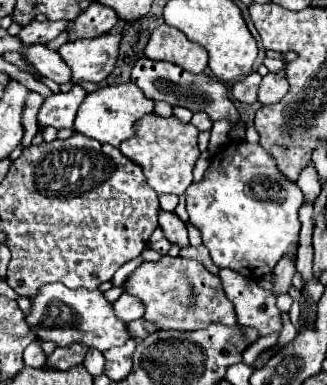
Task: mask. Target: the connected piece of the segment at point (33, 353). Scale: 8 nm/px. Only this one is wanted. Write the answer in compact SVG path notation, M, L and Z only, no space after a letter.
M34 341L24 351L24 365L28 365L28 367L44 367L46 365L46 357L48 355L42 351L40 343Z

